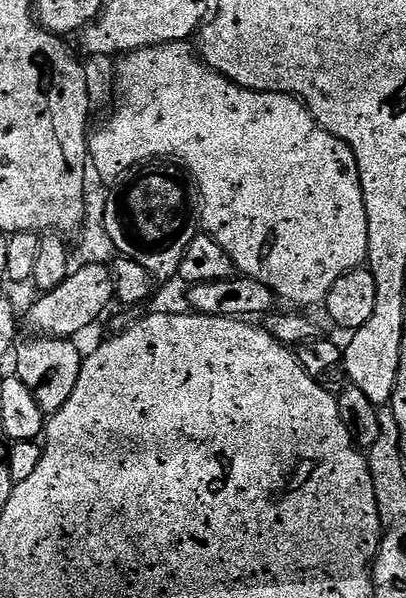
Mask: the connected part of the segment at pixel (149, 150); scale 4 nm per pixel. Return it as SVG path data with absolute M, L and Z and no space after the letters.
M184 41L152 45L134 53L126 53L117 63L117 93L121 96L122 105L114 111L113 118L89 138L92 172L97 172L105 181L117 181L125 172L128 174L144 166L150 159L172 159L180 163L191 174L199 190L199 221L204 232L208 233L211 239L215 239L219 247L223 247L223 251L244 276L259 279L259 283L271 287L278 298L297 297L301 305L320 306L331 283L335 283L339 275L347 275L347 271L360 269L366 264L369 256L367 207L363 203L363 187L359 179L357 160L347 142L340 141L338 137L328 133L309 114L309 108L302 101L287 93L264 93L239 87L234 81L227 80L222 73L217 73L211 66L206 65L195 52L194 46Z

